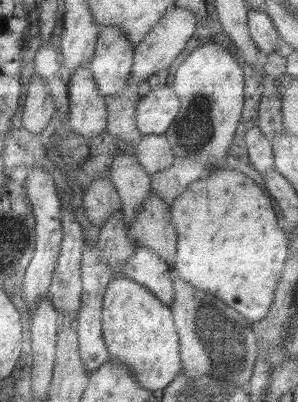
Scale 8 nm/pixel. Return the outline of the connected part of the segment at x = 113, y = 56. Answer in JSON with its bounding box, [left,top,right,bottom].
[86,26,131,97]

